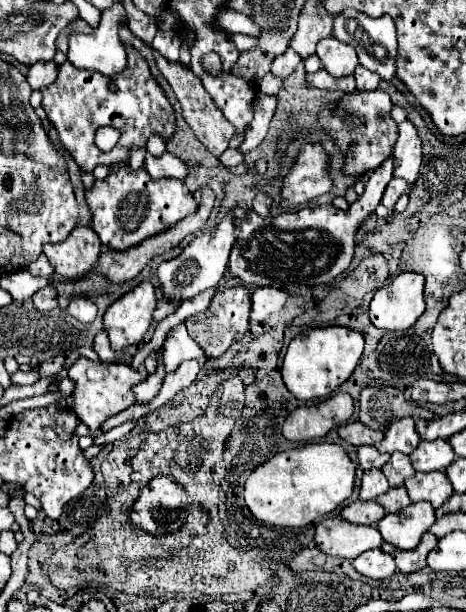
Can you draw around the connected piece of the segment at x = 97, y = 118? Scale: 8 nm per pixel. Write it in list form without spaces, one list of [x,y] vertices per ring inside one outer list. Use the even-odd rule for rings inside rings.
[[[126,49],[126,51],[128,51],[128,67],[114,77],[114,83],[118,87],[116,93],[108,91],[108,83],[112,81],[112,77],[100,75],[98,71],[84,71],[72,67],[72,63],[68,61],[58,67],[56,81],[42,89],[44,95],[42,109],[46,111],[50,123],[54,125],[58,141],[74,157],[74,161],[84,173],[92,173],[94,167],[98,165],[106,167],[126,165],[130,151],[134,147],[146,147],[152,135],[158,135],[164,141],[168,141],[176,131],[174,109],[164,89],[152,77],[148,61],[136,49]],[[102,125],[110,125],[120,131],[120,139],[110,153],[98,151],[94,143],[96,129]]]

